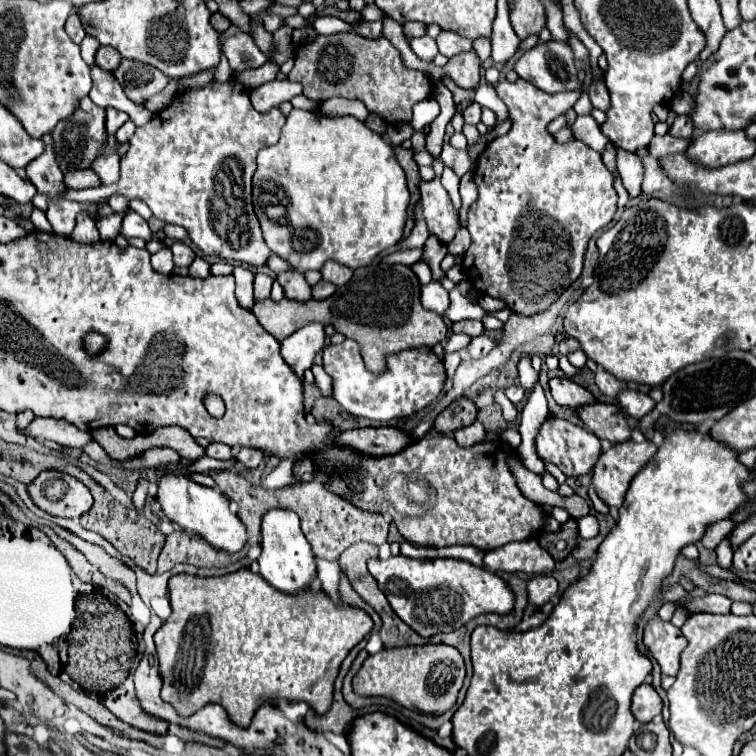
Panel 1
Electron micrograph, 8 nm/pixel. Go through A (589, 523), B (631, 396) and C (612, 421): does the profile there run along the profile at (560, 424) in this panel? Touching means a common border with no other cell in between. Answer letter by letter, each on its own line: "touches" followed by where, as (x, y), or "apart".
A: apart
B: apart
C: touches (592, 432)

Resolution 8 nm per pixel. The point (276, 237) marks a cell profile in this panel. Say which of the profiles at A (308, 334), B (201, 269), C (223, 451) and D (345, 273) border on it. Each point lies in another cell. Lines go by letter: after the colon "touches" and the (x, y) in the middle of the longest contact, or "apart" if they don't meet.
A: apart
B: apart
C: apart
D: touches (337, 263)

